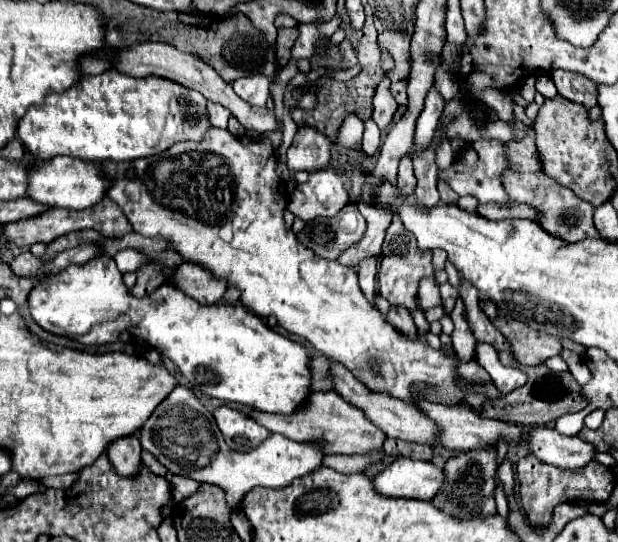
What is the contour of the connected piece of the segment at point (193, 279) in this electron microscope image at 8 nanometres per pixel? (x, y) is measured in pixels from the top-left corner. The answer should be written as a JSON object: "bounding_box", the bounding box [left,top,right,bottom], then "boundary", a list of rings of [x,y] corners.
{"bounding_box":[172,262,228,304],"boundary":[[[186,262],[184,266],[174,268],[172,284],[200,304],[216,304],[218,300],[222,300],[228,286],[224,278],[212,276],[208,268],[194,262]]]}

